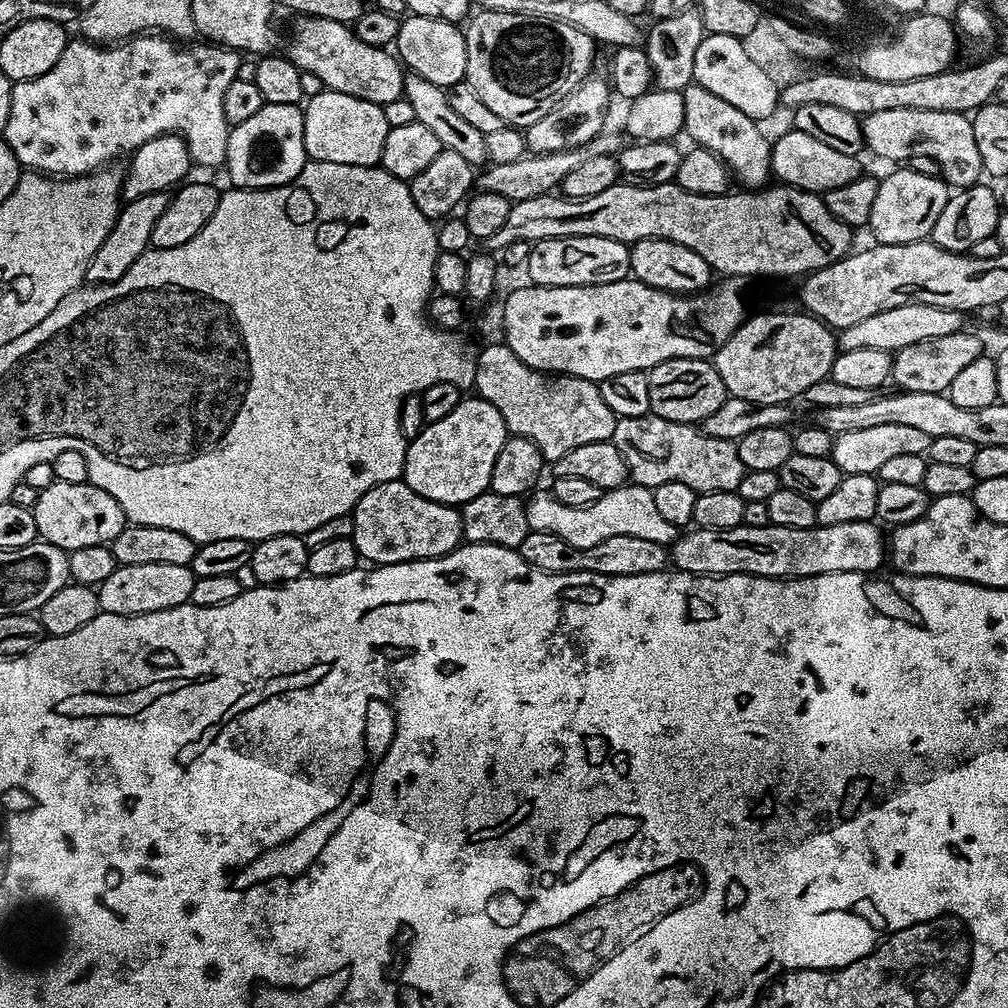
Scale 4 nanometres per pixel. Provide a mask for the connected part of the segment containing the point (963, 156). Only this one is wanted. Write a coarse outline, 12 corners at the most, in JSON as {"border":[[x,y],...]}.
{"border":[[882,110],[863,117],[869,153],[934,158],[956,190],[981,179],[963,112]]}

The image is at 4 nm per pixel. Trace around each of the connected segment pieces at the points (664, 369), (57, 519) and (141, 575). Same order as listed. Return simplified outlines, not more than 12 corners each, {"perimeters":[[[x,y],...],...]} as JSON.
{"perimeters":[[[715,363],[647,369],[651,415],[699,425],[729,397]],[[57,480],[31,508],[39,539],[67,553],[111,545],[120,503]],[[121,564],[98,585],[100,611],[137,616],[182,606],[189,566]]]}

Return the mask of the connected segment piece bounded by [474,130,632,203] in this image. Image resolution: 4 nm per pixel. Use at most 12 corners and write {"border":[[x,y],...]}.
{"border":[[605,130],[574,150],[489,165],[479,192],[513,203],[549,195],[588,159],[619,155],[625,131]]}

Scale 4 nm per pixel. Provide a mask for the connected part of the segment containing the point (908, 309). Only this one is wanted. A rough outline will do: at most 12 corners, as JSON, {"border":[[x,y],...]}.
{"border":[[915,302],[839,329],[839,351],[896,353],[965,331],[965,313]]}

